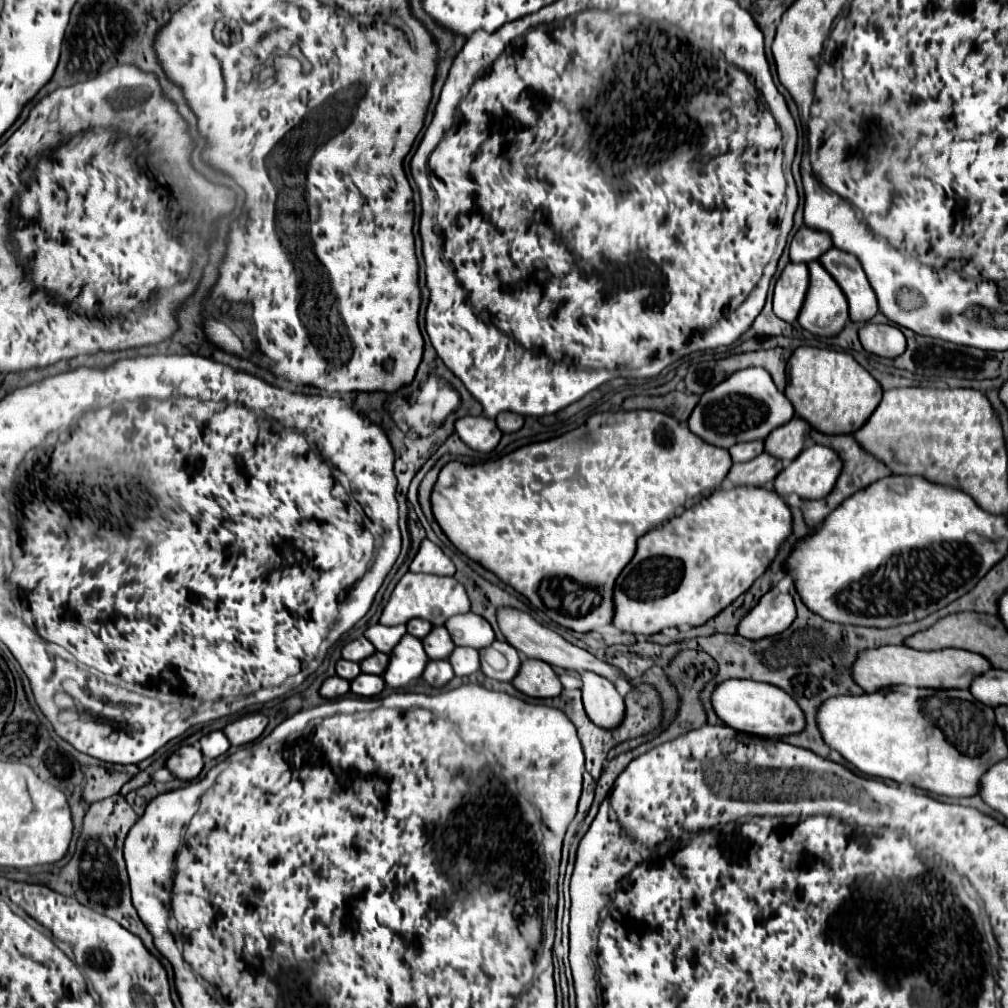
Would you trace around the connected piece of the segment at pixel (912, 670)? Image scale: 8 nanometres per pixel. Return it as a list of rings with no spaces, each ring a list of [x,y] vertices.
[[[883,645],[877,649],[863,649],[851,665],[853,681],[867,693],[885,685],[913,685],[929,689],[967,689],[969,681],[991,669],[989,661],[979,653],[965,649],[937,649],[937,651],[915,651],[905,645]]]

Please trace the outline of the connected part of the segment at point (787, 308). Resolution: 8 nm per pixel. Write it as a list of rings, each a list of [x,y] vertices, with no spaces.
[[[787,263],[781,277],[775,283],[773,311],[779,319],[793,323],[803,307],[809,287],[809,271],[805,263]]]

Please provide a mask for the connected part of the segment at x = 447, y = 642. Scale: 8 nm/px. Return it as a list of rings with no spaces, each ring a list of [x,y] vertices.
[[[433,627],[431,633],[423,639],[423,647],[429,659],[447,659],[453,653],[455,643],[451,641],[451,635],[445,627]]]

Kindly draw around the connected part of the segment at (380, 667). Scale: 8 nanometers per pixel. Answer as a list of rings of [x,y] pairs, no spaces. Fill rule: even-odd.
[[[373,653],[371,657],[363,659],[359,665],[361,665],[361,671],[363,673],[373,673],[373,675],[383,675],[383,671],[387,669],[387,663],[389,663],[389,655],[385,653]]]

